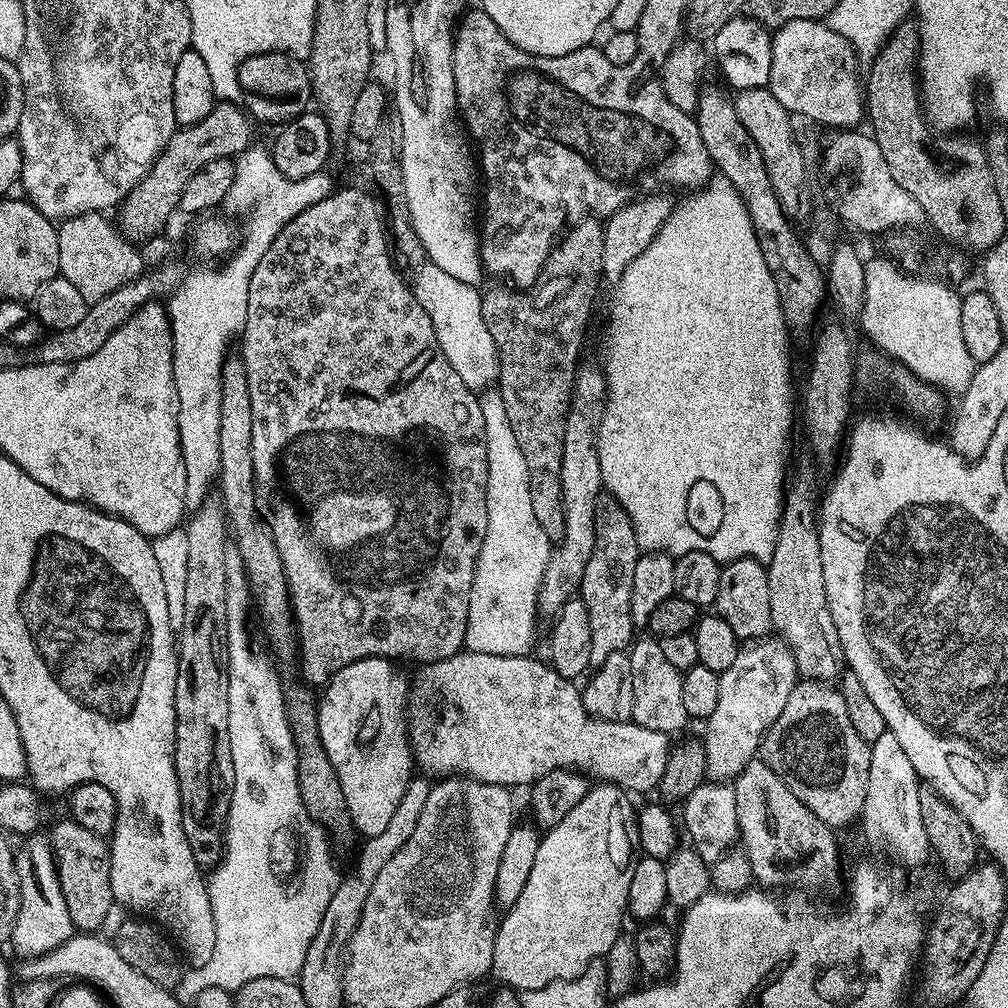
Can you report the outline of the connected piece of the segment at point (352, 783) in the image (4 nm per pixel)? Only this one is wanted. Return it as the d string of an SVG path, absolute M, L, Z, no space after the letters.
M367 656L342 666L323 685L324 697L319 697L316 706L322 750L326 750L326 758L334 768L338 786L342 786L353 829L364 838L382 834L414 778L414 748L406 723L410 680L392 664L391 659L382 656Z

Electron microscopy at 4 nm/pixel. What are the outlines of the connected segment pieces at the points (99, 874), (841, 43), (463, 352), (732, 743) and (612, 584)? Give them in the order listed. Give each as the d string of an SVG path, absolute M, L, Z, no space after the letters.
M71 818L63 819L53 826L52 836L50 835L62 898L66 900L66 910L77 929L96 930L99 929L107 910L114 902L110 886L112 850L105 837L93 834L91 830L86 830L83 826L78 826L78 822L74 822Z
M794 18L794 22L786 22L782 27L775 29L771 33L772 45L770 46L770 74L766 87L773 92L775 98L778 98L782 106L791 113L793 117L805 116L808 120L813 120L816 124L825 124L829 130L852 130L857 127L859 120L863 121L866 116L866 96L862 91L862 80L856 77L856 64L858 65L858 57L856 49L852 47L852 43L846 38L842 38L840 34L829 28L827 23L819 20L807 20L806 18Z
M430 262L419 265L415 272L416 281L411 281L411 290L422 310L430 314L430 322L434 326L438 346L442 354L446 354L446 362L454 366L458 378L466 382L470 391L479 394L491 389L497 383L500 367L494 338L490 338L490 330L486 330L486 322L482 322L481 289L474 284L458 282L458 278L446 274L446 270L438 270L438 266Z
M774 636L743 647L733 665L720 673L717 708L704 722L702 733L707 777L711 781L734 780L757 757L765 731L786 706L799 676L793 652L783 639Z
M601 495L594 506L594 550L590 554L590 562L586 562L586 570L578 589L579 599L583 600L586 614L590 616L590 662L593 669L602 666L602 662L606 662L612 652L623 652L633 643L630 594L634 590L634 566L640 561L641 555L638 542L634 538L630 514L626 514L626 510L613 496Z

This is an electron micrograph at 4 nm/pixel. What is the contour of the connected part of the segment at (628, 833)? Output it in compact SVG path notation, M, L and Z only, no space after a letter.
M597 783L595 786L589 787L586 798L582 798L582 802L578 802L578 806L574 806L574 810L570 810L570 814L566 814L566 818L562 818L562 822L558 822L558 826L547 829L541 835L538 854L534 854L534 867L530 869L530 878L526 878L526 886L522 886L522 894L518 894L518 902L514 902L512 907L503 913L504 921L501 924L499 921L496 928L492 972L494 976L501 980L499 982L501 985L520 992L538 990L542 986L550 986L559 980L578 978L582 974L582 970L586 970L586 966L590 966L590 962L607 957L608 951L612 949L616 939L622 935L623 928L620 927L623 926L624 916L626 920L626 913L628 912L630 878L632 877L632 865L636 852L637 809L632 808L628 799L630 799L629 793L616 784Z

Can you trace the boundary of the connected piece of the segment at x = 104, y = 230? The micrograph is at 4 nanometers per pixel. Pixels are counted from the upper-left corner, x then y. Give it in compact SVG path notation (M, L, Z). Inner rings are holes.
M87 212L81 216L71 216L69 220L59 221L58 262L60 275L70 282L82 294L82 298L95 302L114 294L131 280L145 275L144 260L133 241L128 240L115 223L107 220L107 215L98 212Z

